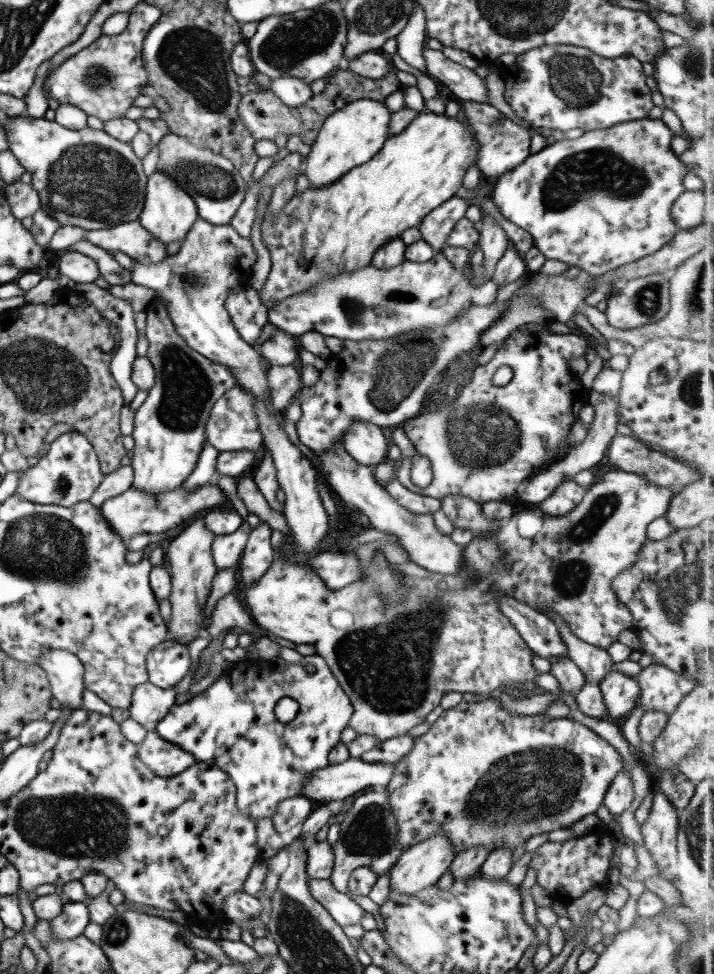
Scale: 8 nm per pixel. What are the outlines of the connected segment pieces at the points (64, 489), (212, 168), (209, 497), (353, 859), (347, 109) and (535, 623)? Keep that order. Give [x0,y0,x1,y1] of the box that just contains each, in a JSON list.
[[14,431,105,508],[157,133,248,225],[99,485,232,544],[329,789,404,894],[304,99,391,187],[497,595,567,658]]

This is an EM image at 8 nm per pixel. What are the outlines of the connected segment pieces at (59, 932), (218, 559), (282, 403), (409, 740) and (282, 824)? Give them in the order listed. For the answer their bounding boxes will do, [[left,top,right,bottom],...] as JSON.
[[51,900,90,938],[212,522,251,569],[267,365,303,417],[360,735,416,763],[272,796,316,834]]

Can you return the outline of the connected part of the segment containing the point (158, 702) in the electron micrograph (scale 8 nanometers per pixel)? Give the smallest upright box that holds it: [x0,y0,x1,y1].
[130,681,176,731]

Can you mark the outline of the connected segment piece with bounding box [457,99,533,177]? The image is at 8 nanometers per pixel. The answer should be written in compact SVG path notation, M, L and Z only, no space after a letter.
M457 99L461 106L461 117L467 123L469 130L479 142L475 166L486 176L500 176L522 164L530 153L530 139L533 130L524 129L522 126L508 119L502 112L490 103L477 103L469 100Z

